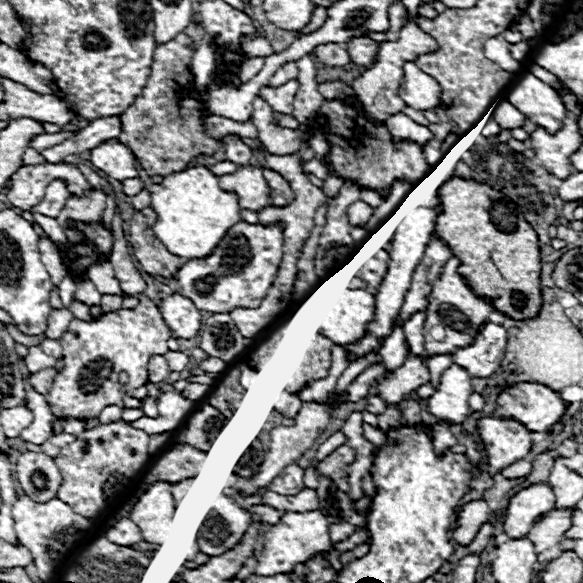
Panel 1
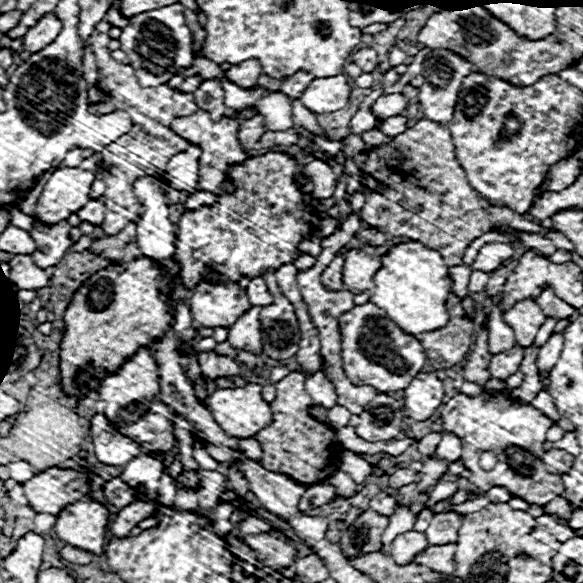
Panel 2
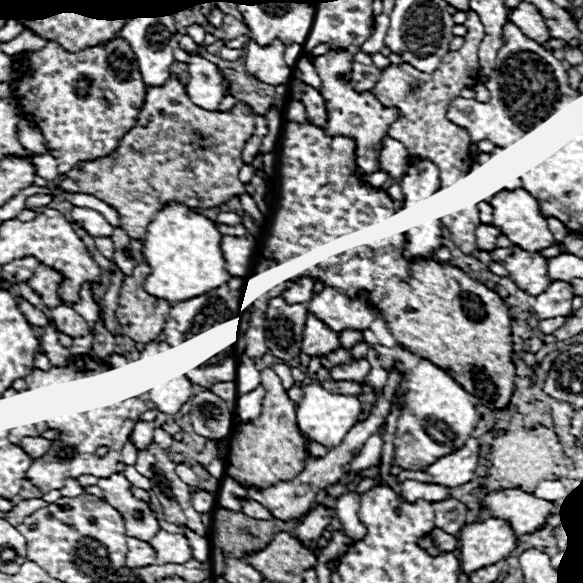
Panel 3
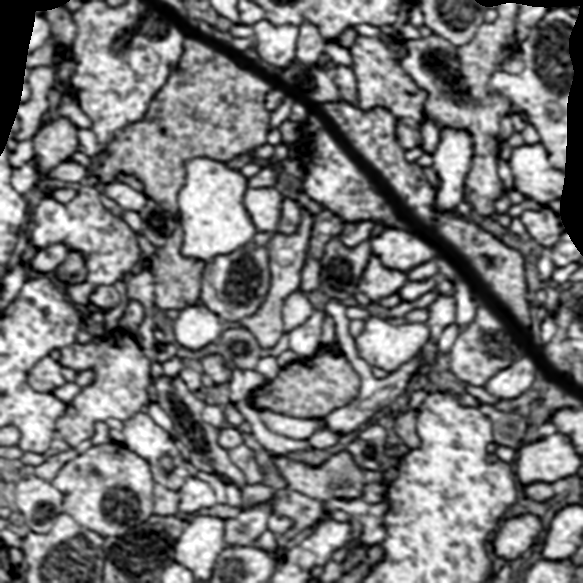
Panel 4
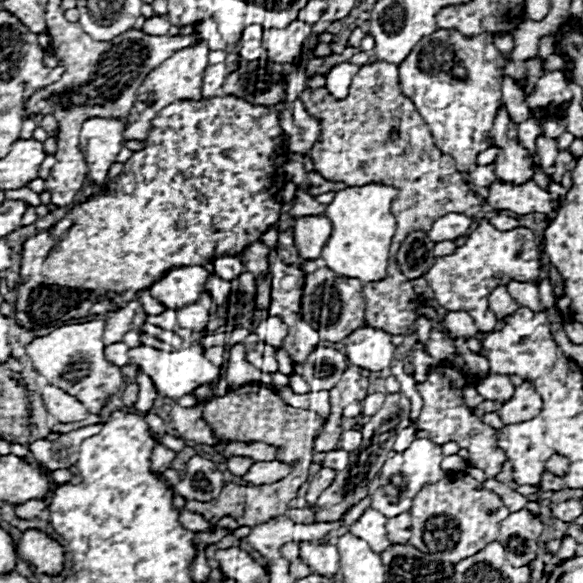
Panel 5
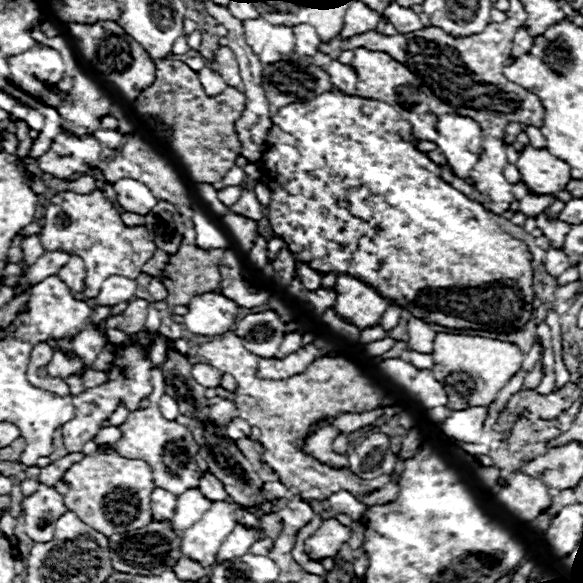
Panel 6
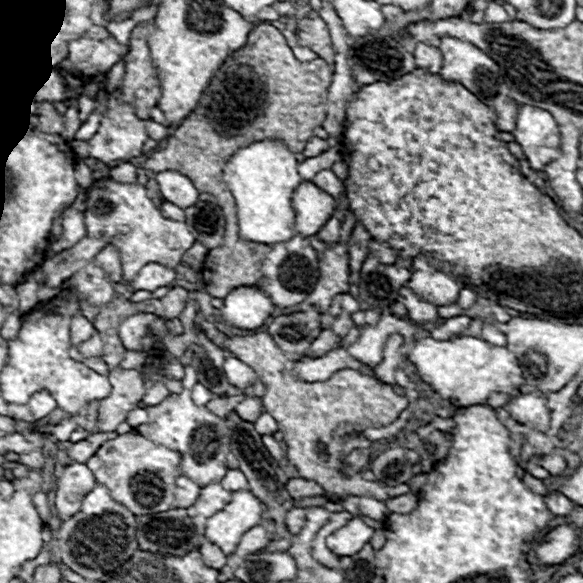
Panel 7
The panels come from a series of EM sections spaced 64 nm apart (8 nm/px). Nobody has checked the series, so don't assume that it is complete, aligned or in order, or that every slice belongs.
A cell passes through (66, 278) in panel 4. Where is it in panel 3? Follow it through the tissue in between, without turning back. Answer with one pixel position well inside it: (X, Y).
(45, 283)

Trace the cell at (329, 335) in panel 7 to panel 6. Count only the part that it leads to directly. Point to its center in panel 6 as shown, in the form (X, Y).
(292, 343)

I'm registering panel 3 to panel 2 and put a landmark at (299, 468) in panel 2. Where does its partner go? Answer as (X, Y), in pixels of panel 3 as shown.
(264, 473)

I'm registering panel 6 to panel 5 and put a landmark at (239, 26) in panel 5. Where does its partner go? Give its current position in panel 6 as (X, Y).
(320, 24)

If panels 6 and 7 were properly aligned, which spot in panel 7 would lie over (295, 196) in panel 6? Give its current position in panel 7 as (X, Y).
(374, 173)

